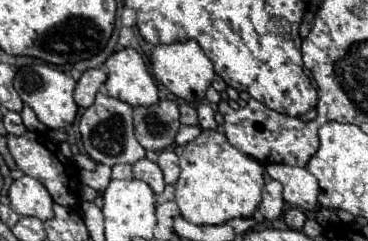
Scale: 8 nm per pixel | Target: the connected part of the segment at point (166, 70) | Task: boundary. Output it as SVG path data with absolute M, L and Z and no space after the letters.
M195 40L155 46L153 56L151 56L151 64L153 64L153 76L163 86L167 86L169 92L173 92L177 98L187 100L191 104L199 104L205 100L205 92L211 86L213 76L215 76L211 60L203 54L203 50L199 48L199 44Z

